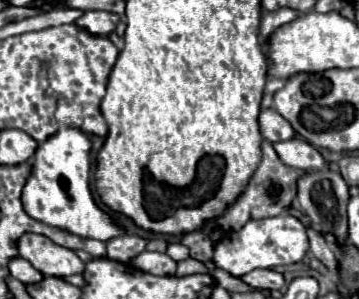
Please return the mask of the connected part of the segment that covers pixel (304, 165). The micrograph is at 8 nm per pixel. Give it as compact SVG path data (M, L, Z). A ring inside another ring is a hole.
M293 137L289 141L277 141L273 143L273 149L277 151L279 159L289 167L303 171L315 171L323 167L321 153L301 137Z

